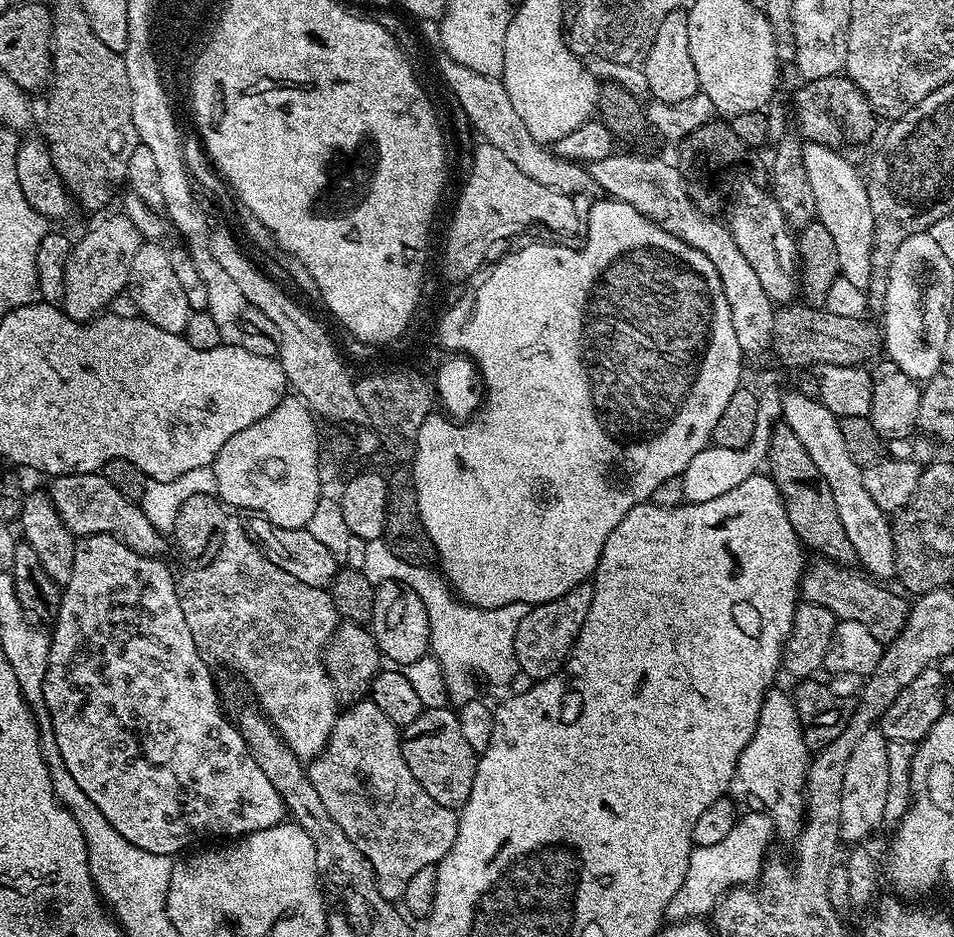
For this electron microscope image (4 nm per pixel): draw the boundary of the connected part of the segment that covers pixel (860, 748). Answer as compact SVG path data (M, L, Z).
M879 727L866 730L846 762L846 778L842 778L842 818L840 838L845 845L864 840L884 820L884 811L890 801L890 765L886 759L889 740L880 733Z

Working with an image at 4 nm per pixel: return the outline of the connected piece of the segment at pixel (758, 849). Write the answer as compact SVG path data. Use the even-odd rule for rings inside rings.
M760 810L755 811L746 815L743 813L737 819L734 830L730 830L722 842L715 846L693 847L686 878L682 878L678 894L670 898L666 913L669 921L707 917L732 889L751 885L759 877L769 855L768 843L774 840L774 829L771 816Z

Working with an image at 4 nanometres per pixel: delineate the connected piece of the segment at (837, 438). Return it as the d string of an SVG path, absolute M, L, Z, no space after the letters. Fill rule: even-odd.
M801 390L785 391L781 398L781 417L783 423L798 434L798 442L806 446L806 454L818 466L818 474L826 478L830 486L830 494L834 494L834 506L838 506L838 516L842 518L842 528L846 530L846 538L850 538L850 546L854 550L859 567L869 577L880 582L897 575L896 551L892 537L892 525L886 513L870 498L869 491L863 485L863 467L854 458L850 458L850 450L846 450L846 442L842 438L840 421L821 400L806 397Z

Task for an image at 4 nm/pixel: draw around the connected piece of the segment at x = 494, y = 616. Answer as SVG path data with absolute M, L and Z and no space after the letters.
M382 538L368 541L360 571L374 586L387 580L397 580L404 587L414 590L418 598L422 598L432 635L430 652L439 661L441 668L469 668L470 671L485 676L492 684L508 684L518 676L514 634L518 634L518 622L526 618L529 605L475 608L473 604L465 604L458 599L448 581L435 567L402 562L402 558L398 558Z

